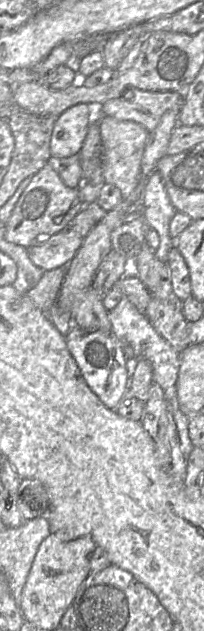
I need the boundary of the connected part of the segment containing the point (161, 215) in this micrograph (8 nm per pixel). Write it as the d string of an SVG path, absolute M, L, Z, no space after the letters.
M154 171L143 184L143 197L140 202L148 227L154 229L160 239L156 257L167 262L168 252L172 248L173 239L169 233L170 221L177 212L172 205L161 175Z

